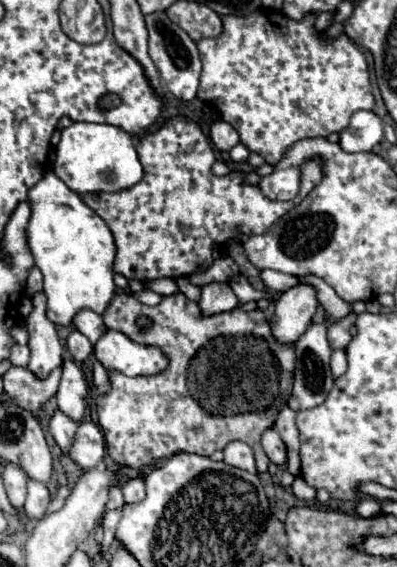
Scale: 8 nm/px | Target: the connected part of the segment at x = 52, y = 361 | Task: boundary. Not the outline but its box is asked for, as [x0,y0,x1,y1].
[26,291,62,377]

